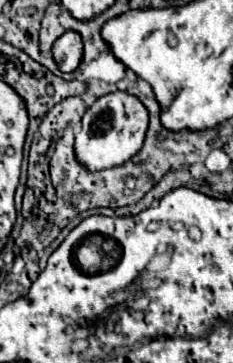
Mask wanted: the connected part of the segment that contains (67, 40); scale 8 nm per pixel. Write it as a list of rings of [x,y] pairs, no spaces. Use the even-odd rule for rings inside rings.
[[[66,31],[52,47],[54,59],[64,73],[74,71],[82,61],[82,37],[76,31]]]

